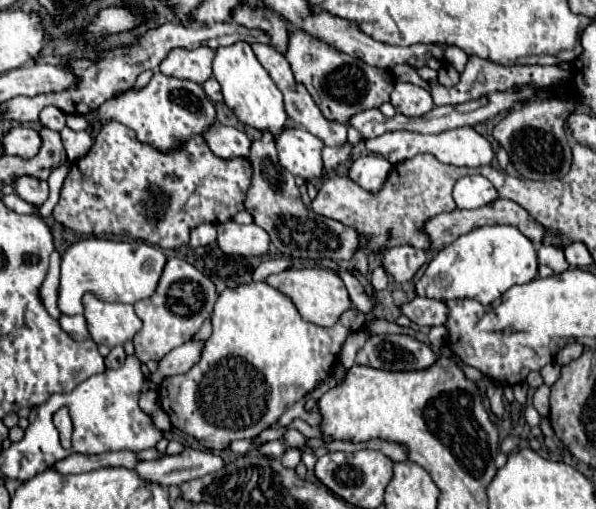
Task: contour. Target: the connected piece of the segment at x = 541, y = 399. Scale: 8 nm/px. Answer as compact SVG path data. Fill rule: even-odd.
M542 384L542 386L538 386L538 388L534 390L532 404L534 404L534 408L538 410L538 414L540 414L540 416L548 416L548 412L550 412L548 396L550 396L550 388L548 388L546 384Z

